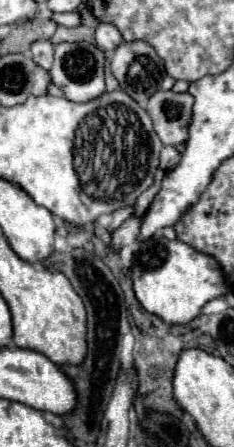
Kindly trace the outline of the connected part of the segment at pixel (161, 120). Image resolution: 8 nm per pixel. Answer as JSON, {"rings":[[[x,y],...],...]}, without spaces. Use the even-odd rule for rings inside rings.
{"rings":[[[156,91],[150,97],[146,111],[152,117],[154,131],[158,133],[158,137],[164,145],[180,145],[188,139],[188,125],[190,125],[190,119],[192,119],[192,105],[194,105],[194,97],[190,93]],[[166,101],[172,101],[172,103],[182,107],[180,117],[166,119],[164,109],[162,109]]]}

